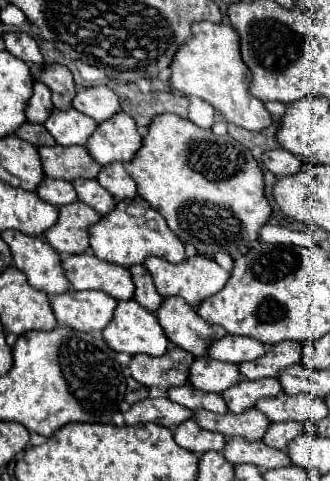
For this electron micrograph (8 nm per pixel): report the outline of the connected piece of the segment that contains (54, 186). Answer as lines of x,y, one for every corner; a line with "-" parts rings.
50,177
42,179
42,183
38,185
36,193
44,201
48,201
48,203
52,203
56,207
66,205
66,203
74,203
78,199
74,187
68,181
56,181
56,179
50,179

